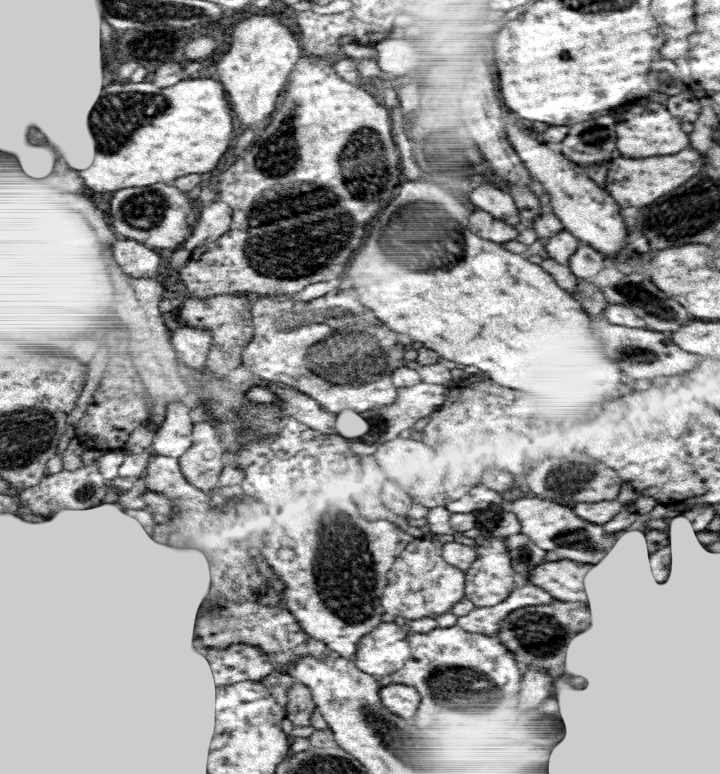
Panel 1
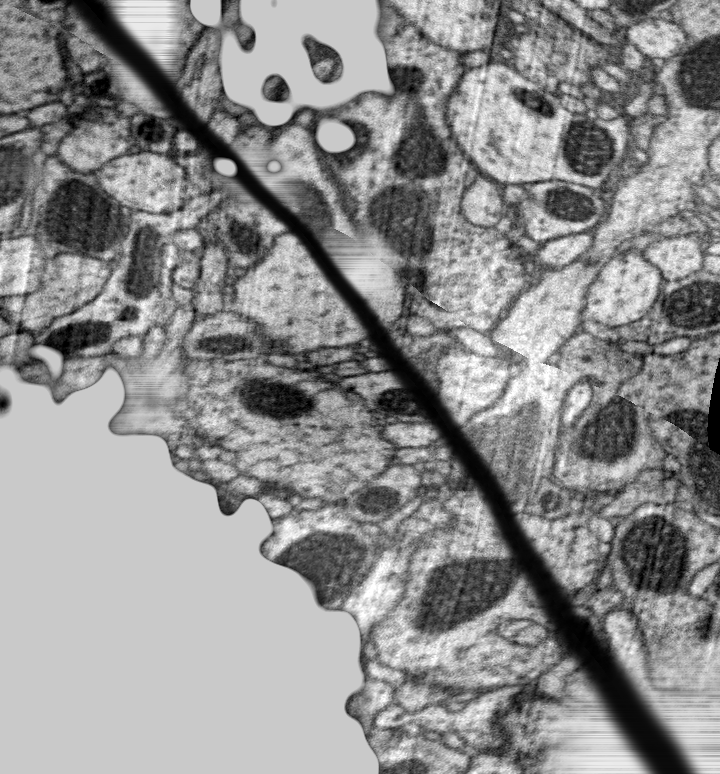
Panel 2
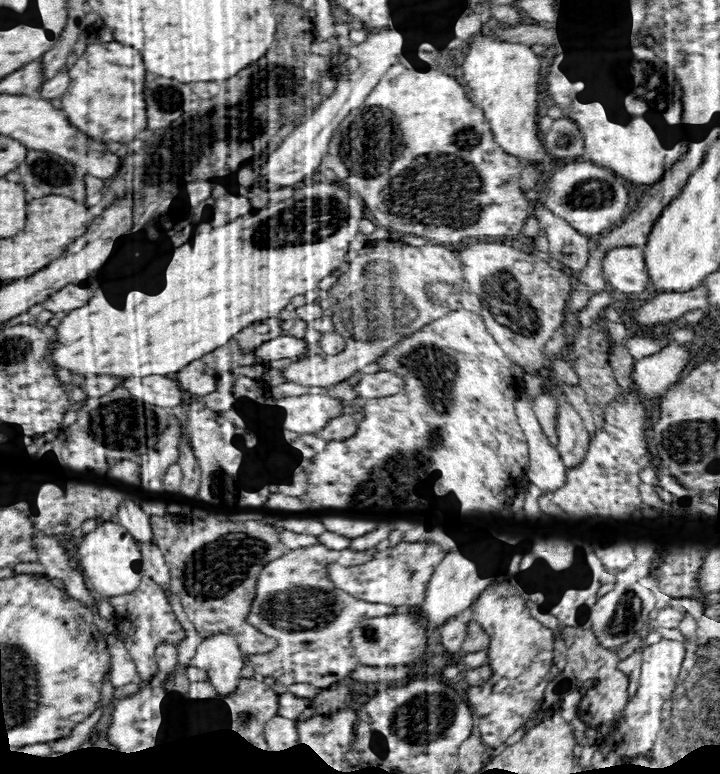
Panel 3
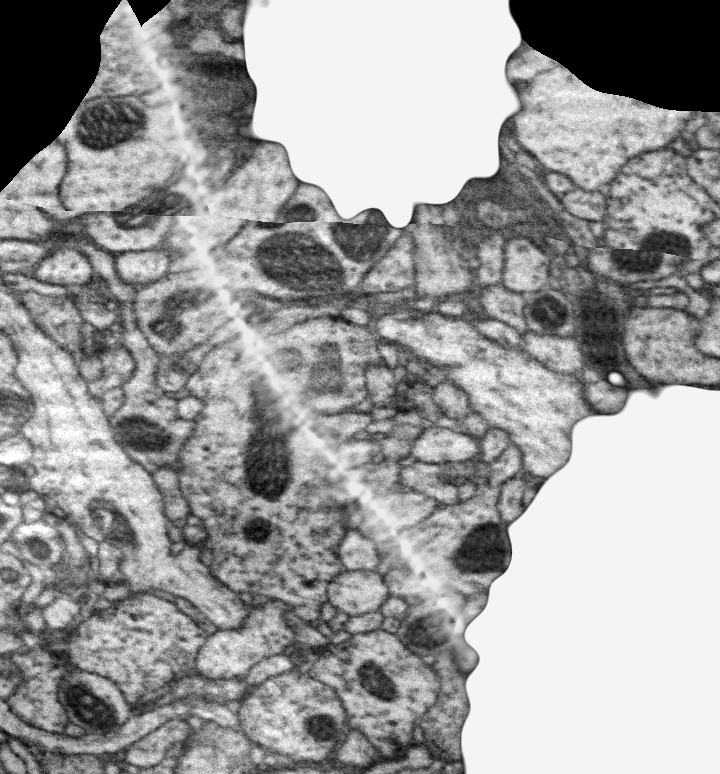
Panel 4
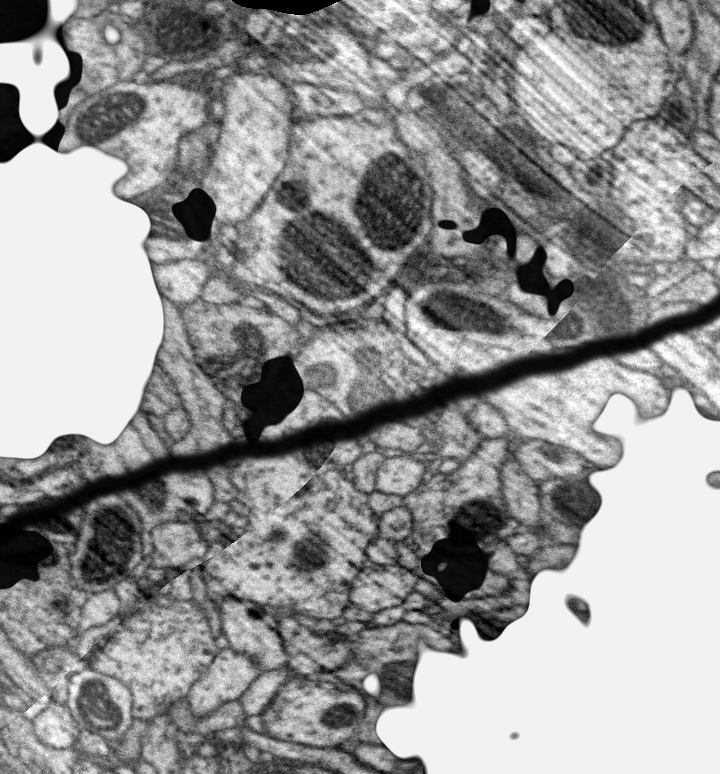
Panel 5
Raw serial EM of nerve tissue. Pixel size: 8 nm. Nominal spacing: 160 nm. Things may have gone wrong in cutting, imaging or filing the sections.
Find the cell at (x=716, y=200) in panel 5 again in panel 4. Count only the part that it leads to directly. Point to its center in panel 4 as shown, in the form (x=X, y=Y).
(x=705, y=166)

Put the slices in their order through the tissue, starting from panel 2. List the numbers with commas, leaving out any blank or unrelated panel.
2, 1, 3, 5, 4

